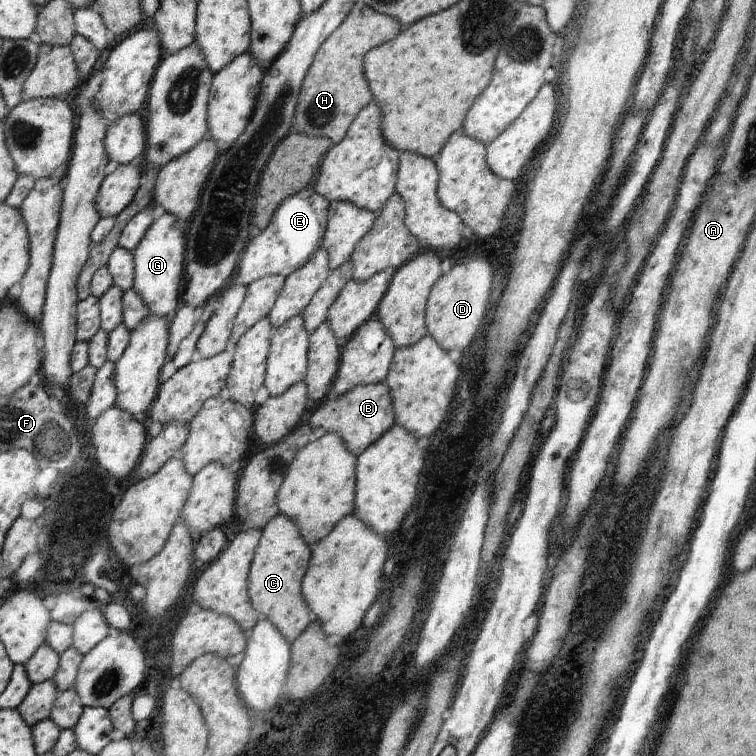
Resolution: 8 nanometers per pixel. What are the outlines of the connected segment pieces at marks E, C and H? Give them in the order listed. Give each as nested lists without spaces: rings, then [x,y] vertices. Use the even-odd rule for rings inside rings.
[[[314,185],[285,200],[273,215],[271,224],[248,242],[237,266],[237,282],[249,286],[265,276],[279,275],[287,278],[303,268],[323,245],[328,228],[329,206],[329,200],[321,196]]]
[[[283,513],[272,518],[262,533],[250,570],[248,593],[257,612],[266,616],[292,644],[314,619],[302,593],[303,579],[312,559],[312,546],[302,537],[298,524]]]
[[[355,4],[341,27],[317,52],[313,67],[301,86],[294,130],[313,137],[329,137],[335,145],[341,144],[359,112],[373,103],[372,88],[365,76],[365,58],[373,48],[395,40],[399,34],[401,26],[397,18],[381,14],[371,6]]]

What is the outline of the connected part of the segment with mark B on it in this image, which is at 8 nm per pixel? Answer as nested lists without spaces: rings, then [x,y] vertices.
[[[386,382],[361,384],[341,396],[328,396],[326,403],[310,415],[308,425],[313,428],[316,440],[323,438],[327,433],[341,435],[348,449],[359,457],[396,426],[391,388]]]

